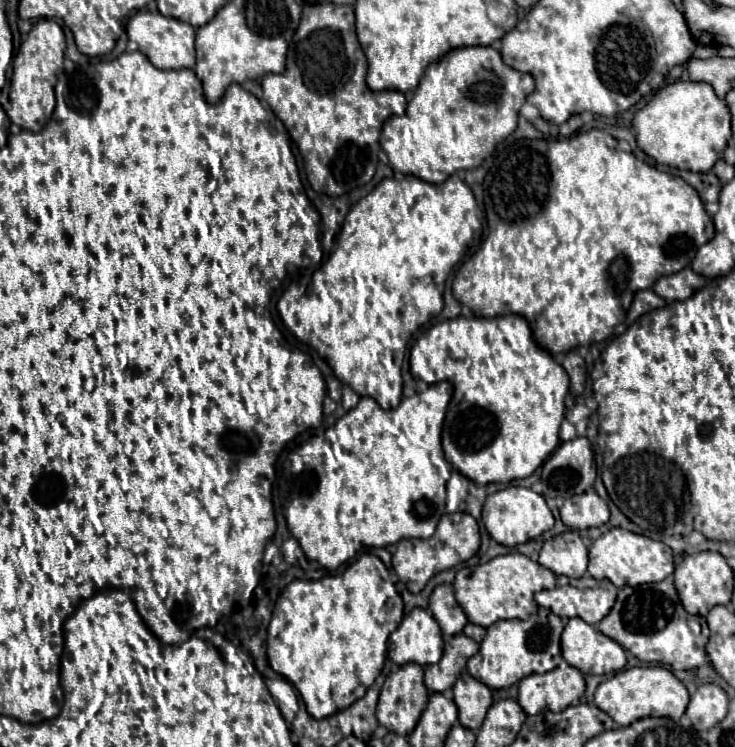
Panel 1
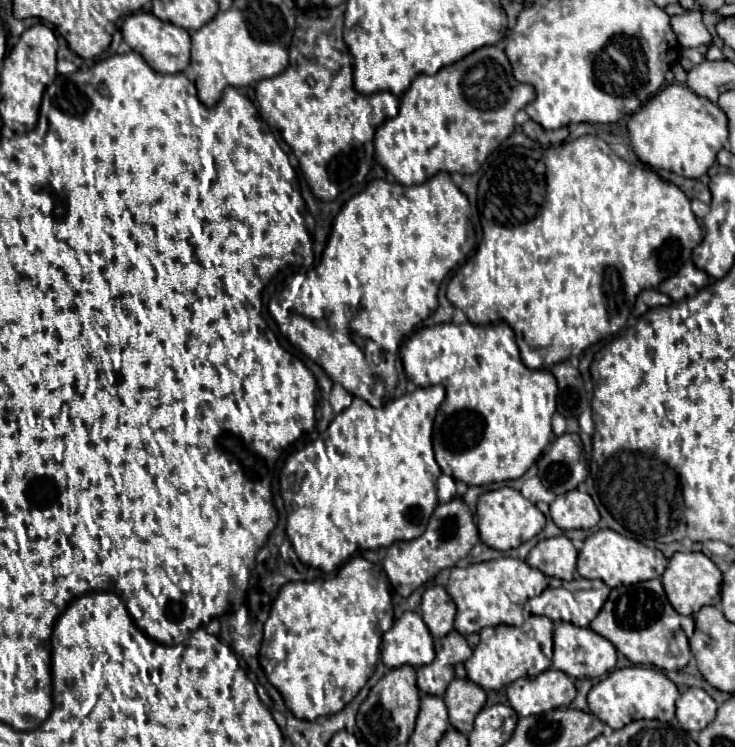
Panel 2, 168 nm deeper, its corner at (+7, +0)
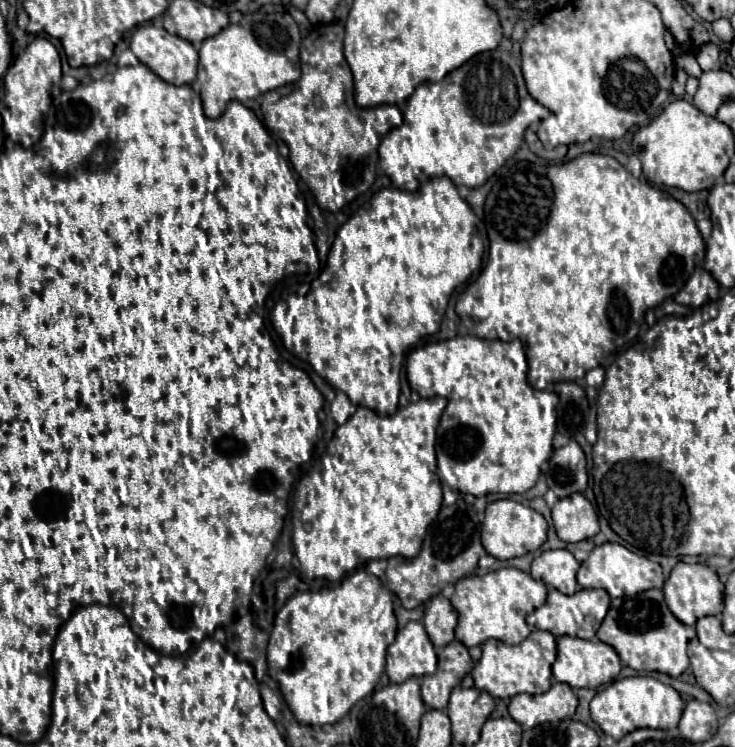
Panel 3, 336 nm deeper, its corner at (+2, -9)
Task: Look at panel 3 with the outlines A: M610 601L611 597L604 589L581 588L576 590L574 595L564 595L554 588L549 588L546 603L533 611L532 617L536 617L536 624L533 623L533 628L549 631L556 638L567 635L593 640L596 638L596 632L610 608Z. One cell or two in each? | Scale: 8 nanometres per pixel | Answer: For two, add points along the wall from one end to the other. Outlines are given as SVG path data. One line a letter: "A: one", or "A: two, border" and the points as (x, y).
A: one

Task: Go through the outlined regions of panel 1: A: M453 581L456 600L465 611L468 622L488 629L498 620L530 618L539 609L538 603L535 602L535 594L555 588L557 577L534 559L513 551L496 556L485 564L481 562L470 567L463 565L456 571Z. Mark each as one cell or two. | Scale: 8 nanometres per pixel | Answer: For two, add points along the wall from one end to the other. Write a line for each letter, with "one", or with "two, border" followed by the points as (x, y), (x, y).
A: one

